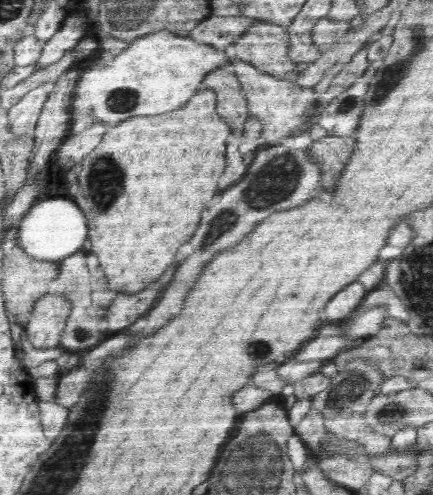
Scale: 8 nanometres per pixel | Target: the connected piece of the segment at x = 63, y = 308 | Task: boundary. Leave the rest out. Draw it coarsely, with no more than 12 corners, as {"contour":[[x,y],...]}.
{"contour":[[47,294],[24,330],[34,349],[60,345],[70,302]]}

